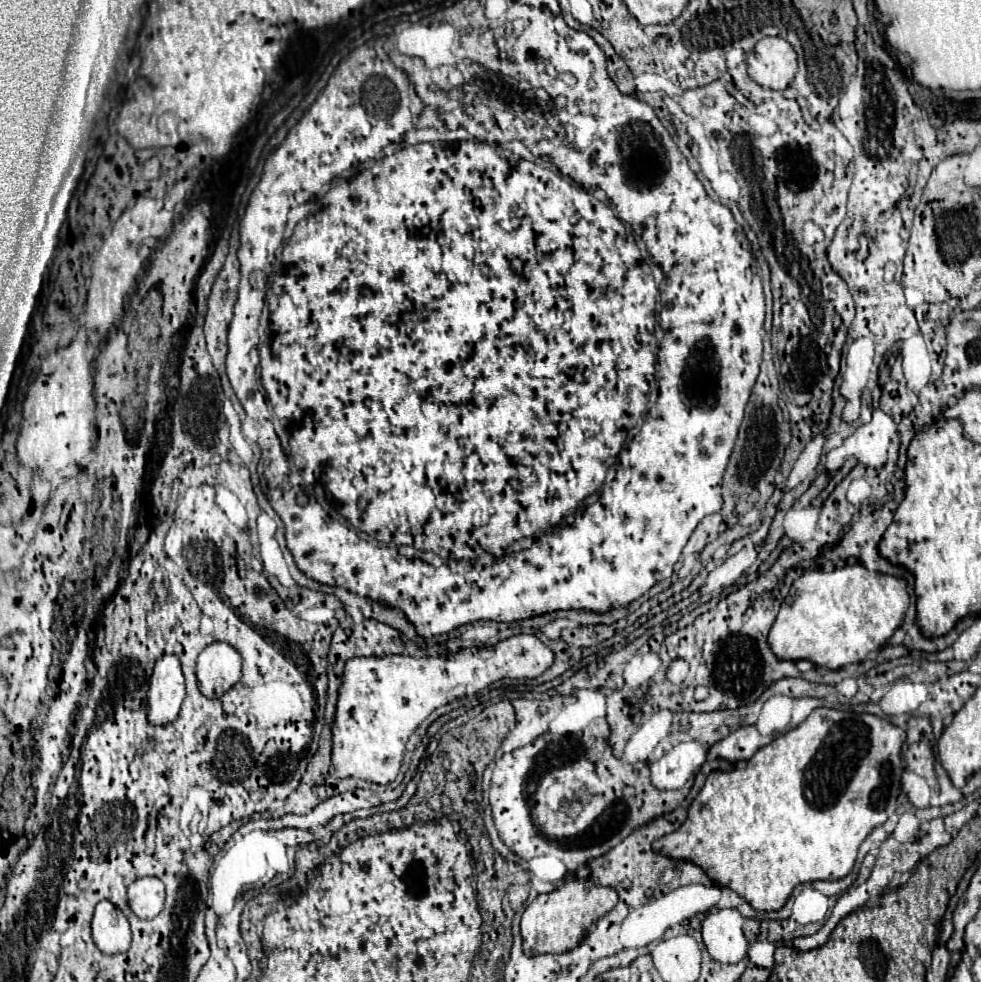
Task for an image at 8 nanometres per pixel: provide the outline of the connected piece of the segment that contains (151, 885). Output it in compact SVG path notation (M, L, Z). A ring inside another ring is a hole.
M141 877L129 885L127 901L137 917L151 919L163 909L165 887L157 877Z

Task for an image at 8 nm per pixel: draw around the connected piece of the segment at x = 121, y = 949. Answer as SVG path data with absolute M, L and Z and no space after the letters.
M101 901L95 907L91 929L93 929L95 947L105 955L125 953L125 949L129 949L129 945L131 945L129 921L109 901Z

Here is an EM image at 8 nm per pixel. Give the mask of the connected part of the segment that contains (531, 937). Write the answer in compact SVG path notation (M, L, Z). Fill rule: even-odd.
M567 873L565 883L551 893L539 895L521 917L521 935L525 955L537 953L565 953L579 945L583 933L605 913L617 905L617 891L613 887L595 885L589 879L579 879L575 873Z

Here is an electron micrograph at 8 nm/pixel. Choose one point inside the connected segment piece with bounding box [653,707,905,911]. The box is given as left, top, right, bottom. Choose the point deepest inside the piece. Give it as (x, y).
(798, 811)

